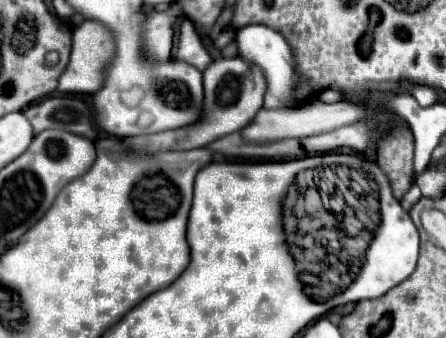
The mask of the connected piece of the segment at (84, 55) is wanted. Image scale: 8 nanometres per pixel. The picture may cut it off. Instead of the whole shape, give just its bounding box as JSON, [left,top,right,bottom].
[59,20,115,94]

